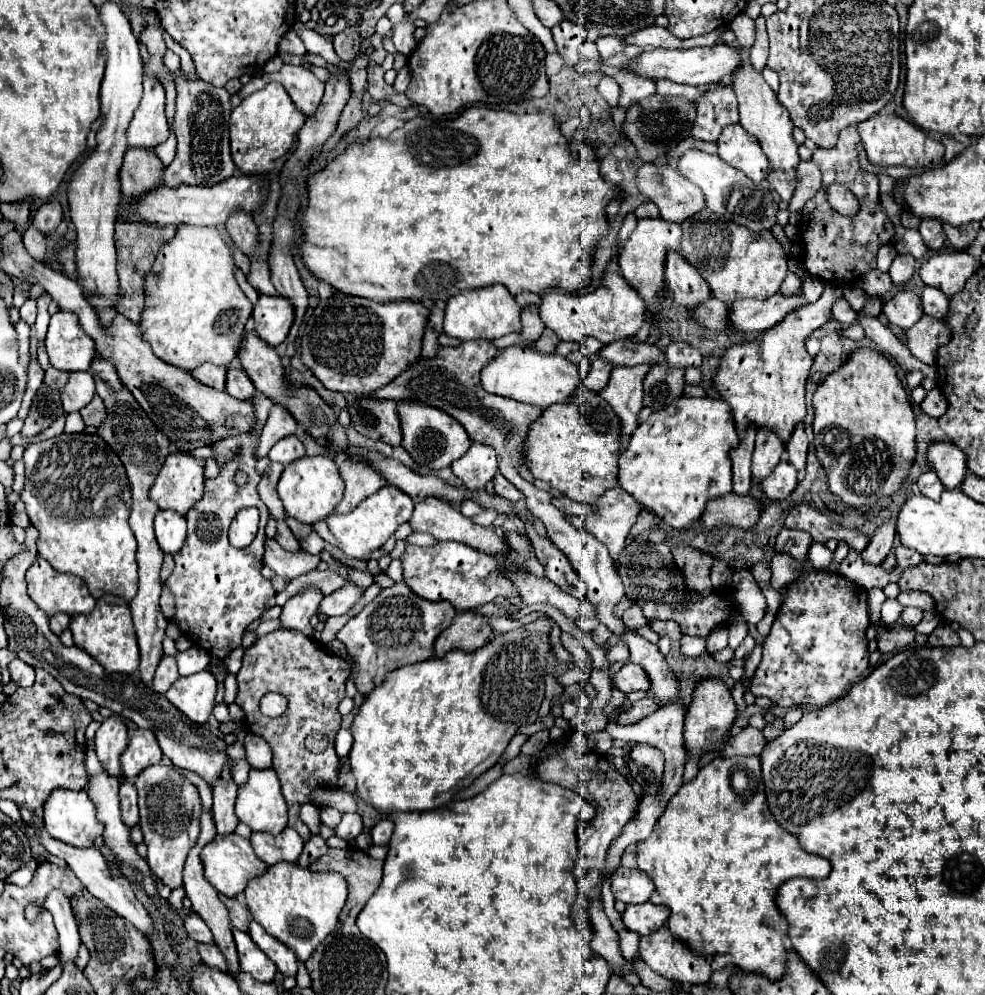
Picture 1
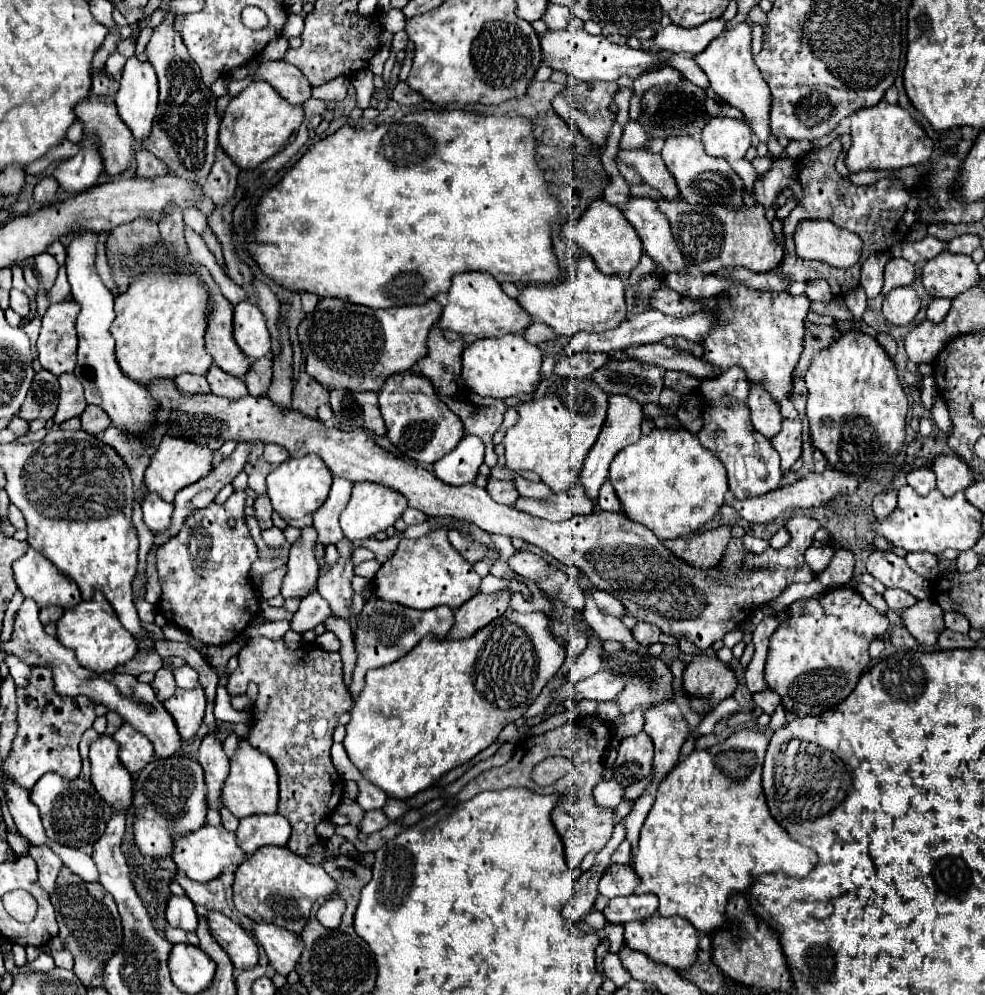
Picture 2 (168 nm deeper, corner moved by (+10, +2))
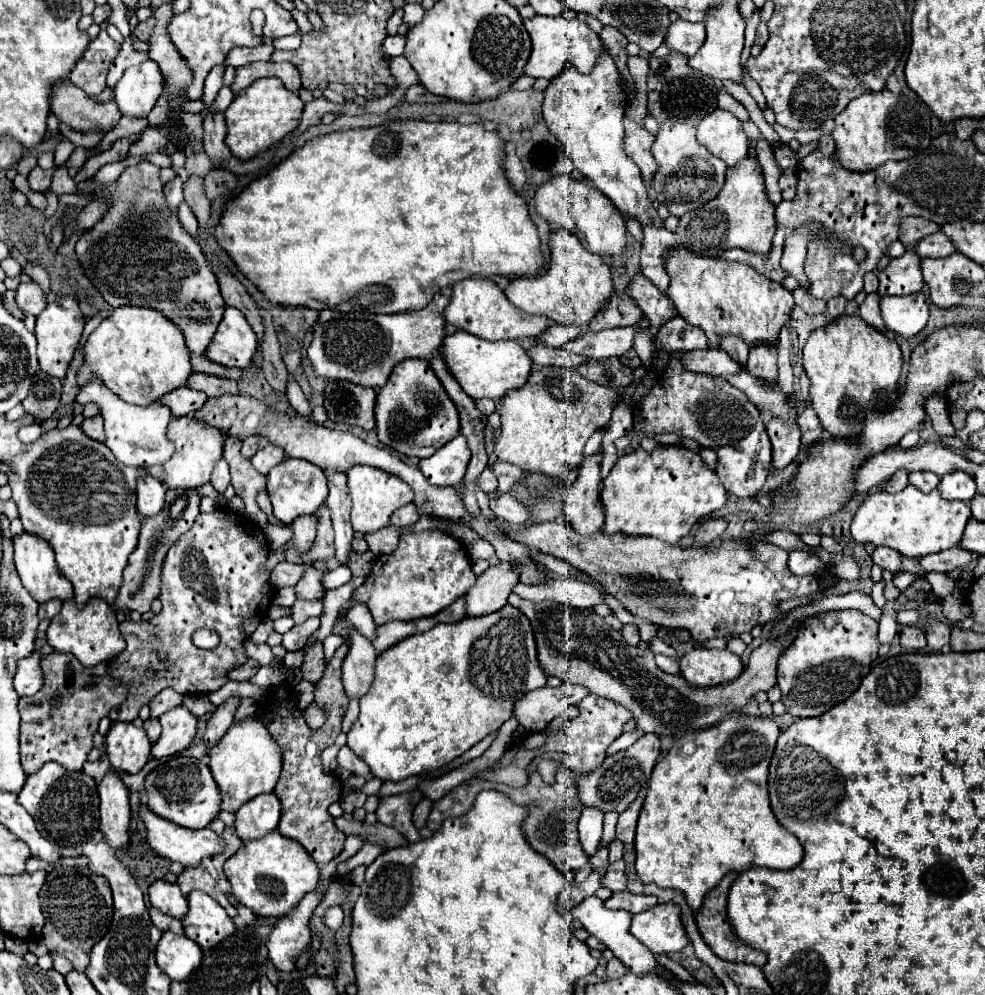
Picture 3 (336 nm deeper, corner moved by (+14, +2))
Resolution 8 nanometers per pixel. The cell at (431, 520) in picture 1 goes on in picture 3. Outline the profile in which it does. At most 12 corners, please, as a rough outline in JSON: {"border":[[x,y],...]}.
{"border":[[410,503],[390,517],[392,527],[414,525],[420,517]]}

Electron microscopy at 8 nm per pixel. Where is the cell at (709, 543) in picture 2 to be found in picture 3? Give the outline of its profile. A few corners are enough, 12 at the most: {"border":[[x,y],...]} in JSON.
{"border":[[708,519],[696,531],[696,545],[710,545],[724,531],[724,519]]}

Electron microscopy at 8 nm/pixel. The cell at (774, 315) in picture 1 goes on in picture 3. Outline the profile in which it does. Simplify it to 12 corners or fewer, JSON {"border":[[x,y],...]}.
{"border":[[636,327],[582,333],[564,349],[586,359],[620,357]]}

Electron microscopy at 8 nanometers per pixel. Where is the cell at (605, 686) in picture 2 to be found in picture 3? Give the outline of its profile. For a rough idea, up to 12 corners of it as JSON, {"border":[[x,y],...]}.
{"border":[[562,683],[522,695],[514,717],[528,733],[552,719],[588,695]]}

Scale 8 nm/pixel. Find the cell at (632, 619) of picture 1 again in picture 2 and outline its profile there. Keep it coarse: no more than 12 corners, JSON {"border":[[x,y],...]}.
{"border":[[606,591],[592,595],[602,613],[624,619],[628,613],[624,605]]}

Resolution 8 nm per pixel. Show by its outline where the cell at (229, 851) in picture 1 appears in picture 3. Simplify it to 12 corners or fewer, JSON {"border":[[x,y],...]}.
{"border":[[146,805],[138,815],[160,857],[196,867],[224,849],[208,827],[158,817]]}

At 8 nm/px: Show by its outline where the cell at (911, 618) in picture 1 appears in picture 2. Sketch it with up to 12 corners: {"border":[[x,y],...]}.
{"border":[[932,599],[902,611],[902,623],[922,647],[944,629]]}

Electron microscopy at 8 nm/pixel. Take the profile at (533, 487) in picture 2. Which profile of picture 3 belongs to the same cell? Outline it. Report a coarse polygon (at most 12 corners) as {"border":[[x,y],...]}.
{"border":[[496,461],[490,469],[498,489],[506,493],[524,473],[520,467]]}

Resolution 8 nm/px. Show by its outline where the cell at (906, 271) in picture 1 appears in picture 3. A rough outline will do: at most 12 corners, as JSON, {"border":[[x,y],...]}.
{"border":[[912,251],[878,271],[880,295],[924,289],[922,259]]}

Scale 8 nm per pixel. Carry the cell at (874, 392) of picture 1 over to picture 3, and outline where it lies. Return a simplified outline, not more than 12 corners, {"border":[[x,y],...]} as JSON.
{"border":[[842,315],[810,333],[804,369],[824,431],[858,437],[892,403],[894,339]]}

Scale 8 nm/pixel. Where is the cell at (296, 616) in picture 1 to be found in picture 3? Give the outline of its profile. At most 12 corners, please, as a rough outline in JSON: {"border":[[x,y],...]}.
{"border":[[300,515],[292,525],[294,545],[308,551],[316,537],[318,517]]}

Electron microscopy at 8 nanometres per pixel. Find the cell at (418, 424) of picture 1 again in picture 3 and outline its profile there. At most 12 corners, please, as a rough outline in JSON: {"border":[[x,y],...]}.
{"border":[[430,363],[396,365],[378,391],[378,441],[402,455],[460,431]]}

